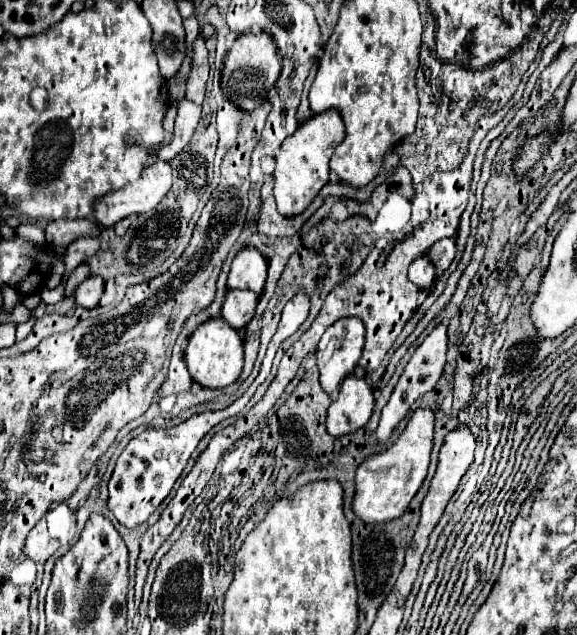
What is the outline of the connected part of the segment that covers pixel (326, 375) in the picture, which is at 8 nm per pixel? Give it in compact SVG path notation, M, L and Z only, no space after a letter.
M357 318L335 322L317 346L319 382L327 394L335 394L345 376L353 372L365 344L365 326Z

